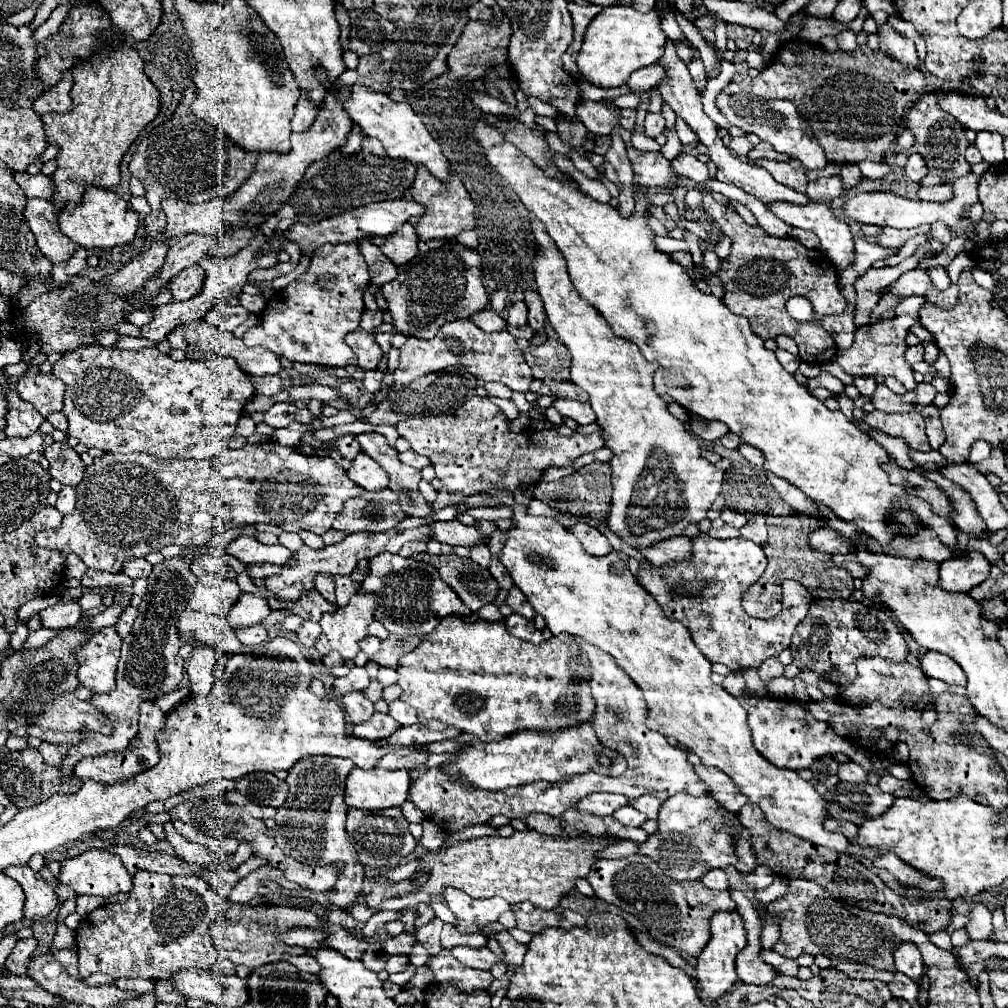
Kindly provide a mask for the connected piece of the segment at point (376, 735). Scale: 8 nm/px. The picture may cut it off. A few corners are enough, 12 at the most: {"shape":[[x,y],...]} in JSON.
{"shape":[[372,714],[352,734],[366,740],[388,738],[400,724],[388,714]]}

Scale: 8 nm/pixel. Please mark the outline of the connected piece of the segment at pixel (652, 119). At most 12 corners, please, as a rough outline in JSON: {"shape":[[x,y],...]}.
{"shape":[[646,116],[644,134],[656,138],[666,130],[664,116]]}

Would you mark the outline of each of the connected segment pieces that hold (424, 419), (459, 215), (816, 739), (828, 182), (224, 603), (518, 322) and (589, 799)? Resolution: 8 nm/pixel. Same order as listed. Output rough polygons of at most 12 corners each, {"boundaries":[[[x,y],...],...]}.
{"boundaries":[[[488,398],[396,424],[442,480],[434,510],[536,484],[598,432],[512,434]],[[418,168],[410,196],[426,208],[416,234],[454,240],[474,228],[474,202],[456,172],[440,184]],[[752,696],[756,750],[778,768],[802,770],[868,754],[816,720],[798,700]],[[842,176],[808,182],[812,202],[830,202],[842,196]],[[218,574],[198,576],[188,608],[226,616],[242,590]],[[524,300],[514,302],[508,310],[510,326],[526,326],[528,310]],[[590,794],[576,810],[608,816],[628,798],[618,794]]]}

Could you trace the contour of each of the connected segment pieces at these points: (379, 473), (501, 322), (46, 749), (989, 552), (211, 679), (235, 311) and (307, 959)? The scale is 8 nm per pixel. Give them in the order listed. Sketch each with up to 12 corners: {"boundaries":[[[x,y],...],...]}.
{"boundaries":[[[368,454],[352,460],[348,478],[368,492],[388,488],[388,474]],[[486,308],[470,320],[484,332],[506,330],[506,320]],[[42,742],[38,750],[46,764],[58,768],[66,744]],[[972,538],[970,550],[982,552],[990,564],[998,564],[1002,556],[988,540]],[[194,646],[186,666],[190,692],[208,696],[216,682],[216,650]],[[216,304],[204,320],[220,330],[236,330],[250,312]],[[298,956],[288,962],[304,972],[320,972],[314,956]]]}

